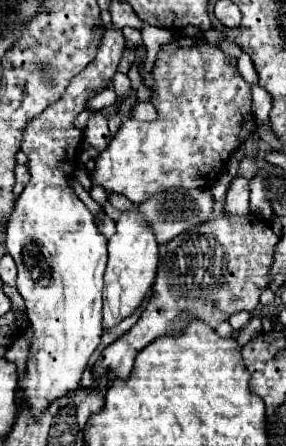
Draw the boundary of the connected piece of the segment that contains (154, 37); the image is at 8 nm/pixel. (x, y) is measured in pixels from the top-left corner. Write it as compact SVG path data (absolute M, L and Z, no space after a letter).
M144 25L142 29L142 39L144 39L144 45L146 45L146 65L144 65L144 71L150 73L152 67L154 67L154 61L156 61L156 53L162 45L168 45L168 41L178 41L180 37L176 37L172 31L168 29L158 29L158 27L152 27L152 25Z

